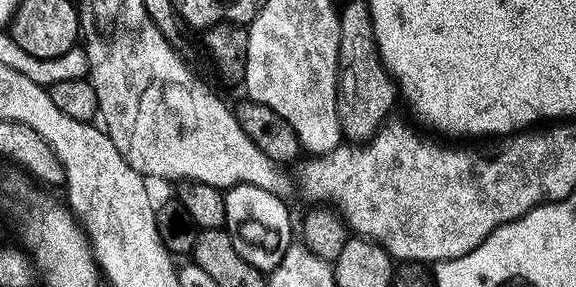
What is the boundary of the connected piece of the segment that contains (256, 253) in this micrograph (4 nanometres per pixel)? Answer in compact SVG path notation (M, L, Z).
M238 183L236 187L226 188L225 229L231 234L237 253L241 253L241 257L245 257L245 261L249 261L249 265L253 265L258 271L274 271L277 265L281 265L288 249L293 246L291 215L287 212L287 206L284 200L257 185Z

